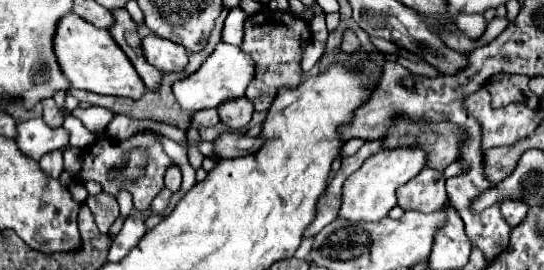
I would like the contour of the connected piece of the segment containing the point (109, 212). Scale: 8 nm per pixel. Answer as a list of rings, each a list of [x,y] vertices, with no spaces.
[[[101,192],[97,196],[87,196],[85,204],[91,208],[93,218],[95,218],[99,230],[103,234],[107,234],[111,224],[119,218],[119,204],[117,204],[115,196],[111,196],[107,192]]]

